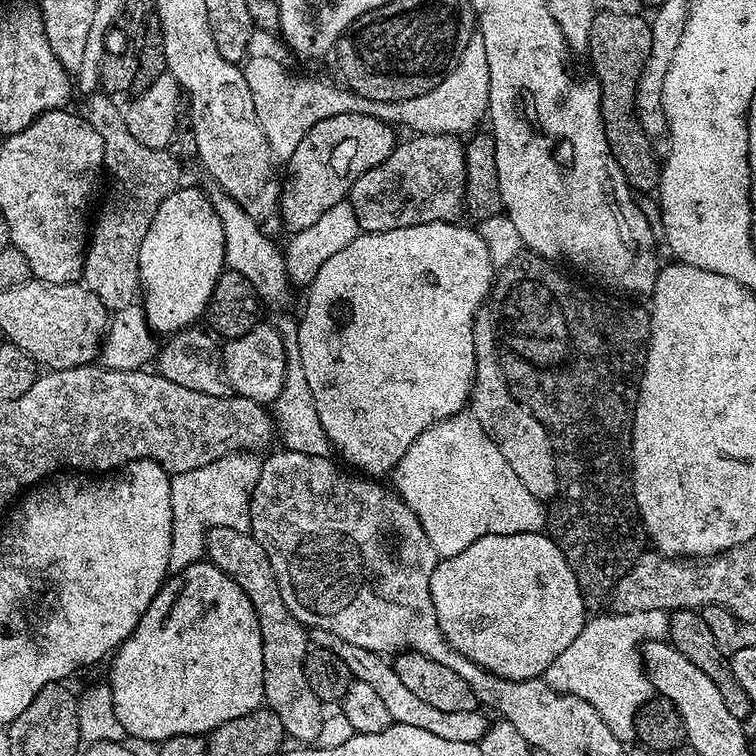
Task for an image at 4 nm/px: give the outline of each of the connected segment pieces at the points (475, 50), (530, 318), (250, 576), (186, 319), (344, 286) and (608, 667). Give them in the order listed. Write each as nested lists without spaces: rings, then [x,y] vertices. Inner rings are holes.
[[[474,32],[470,42],[462,50],[451,70],[440,80],[438,86],[416,98],[381,102],[362,98],[360,110],[368,117],[378,118],[393,126],[408,126],[416,134],[450,133],[463,135],[482,120],[488,111],[490,72],[486,59],[486,44],[479,32]]]
[[[522,250],[510,262],[507,268],[499,269],[495,295],[504,296],[500,304],[500,324],[498,320],[498,355],[500,369],[504,372],[504,381],[510,386],[512,395],[527,411],[542,422],[548,431],[548,440],[552,443],[552,453],[556,456],[556,473],[560,490],[551,501],[546,512],[546,528],[552,541],[559,546],[570,570],[574,570],[574,578],[578,578],[578,586],[585,597],[600,596],[611,593],[616,584],[636,564],[636,559],[646,548],[646,533],[640,522],[640,511],[636,509],[636,499],[632,489],[632,423],[636,413],[636,399],[640,393],[640,378],[644,370],[644,357],[648,350],[648,337],[652,331],[652,318],[647,307],[635,308],[632,304],[599,304],[590,293],[576,284],[571,284],[557,265],[545,260],[536,252]]]
[[[218,526],[208,531],[206,545],[207,559],[218,570],[222,570],[250,598],[258,626],[262,630],[262,670],[264,671],[264,704],[282,721],[285,737],[308,746],[316,741],[322,731],[326,715],[325,705],[310,690],[306,682],[304,659],[310,647],[310,636],[303,624],[299,624],[288,612],[286,602],[282,602],[282,590],[278,590],[278,578],[266,558],[266,550],[258,546],[251,531],[230,530],[230,526]]]
[[[177,187],[166,198],[166,202],[162,202],[162,206],[158,206],[158,214],[154,214],[154,222],[150,222],[150,230],[146,230],[146,238],[142,238],[142,246],[138,250],[138,270],[140,271],[140,292],[142,293],[142,305],[144,307],[144,315],[148,319],[148,327],[153,333],[175,334],[189,326],[197,323],[196,319],[203,317],[208,311],[208,303],[210,302],[210,294],[214,290],[214,286],[218,282],[218,278],[226,270],[224,262],[224,242],[223,228],[220,221],[220,213],[215,203],[208,201],[208,196],[204,192],[199,192],[196,188]]]
[[[434,222],[422,226],[406,226],[398,230],[385,232],[361,232],[345,246],[326,258],[322,262],[322,270],[314,278],[314,282],[307,285],[308,301],[304,304],[304,313],[298,316],[298,349],[301,350],[302,367],[306,370],[306,379],[310,384],[310,391],[314,396],[314,406],[317,407],[318,418],[321,419],[323,430],[330,438],[333,449],[340,452],[339,459],[345,465],[351,466],[357,473],[368,478],[387,477],[393,468],[398,466],[402,454],[410,450],[414,438],[422,434],[432,424],[454,416],[457,412],[465,411],[472,394],[472,381],[476,378],[476,351],[474,350],[474,330],[472,323],[476,321],[481,311],[480,303],[487,292],[494,288],[494,269],[492,259],[486,250],[484,239],[475,227],[463,228],[463,223]]]
[[[650,610],[649,612],[621,612],[612,616],[596,616],[585,619],[582,630],[554,662],[545,670],[543,680],[556,692],[565,692],[582,698],[602,714],[602,722],[610,726],[610,734],[625,742],[636,740],[636,714],[640,707],[653,695],[652,682],[644,670],[642,645],[647,640],[664,640],[668,636],[668,612]]]

